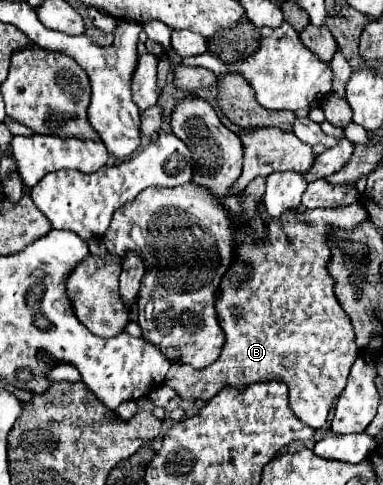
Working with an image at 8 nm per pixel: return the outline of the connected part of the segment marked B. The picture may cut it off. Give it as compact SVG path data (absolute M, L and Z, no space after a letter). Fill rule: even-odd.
M354 202L344 208L316 208L304 210L300 214L286 212L280 220L276 220L276 224L280 226L270 226L272 222L268 222L270 234L264 244L256 244L250 234L242 230L242 234L238 234L238 258L234 258L234 266L230 266L230 270L224 274L216 302L222 330L226 334L226 344L220 358L210 366L210 370L196 370L184 364L172 364L162 384L180 394L182 400L208 402L226 386L244 390L246 386L256 382L278 380L288 386L290 410L308 426L320 428L326 422L334 400L346 386L350 366L360 356L354 340L354 326L338 304L332 290L334 280L326 272L326 264L330 258L326 246L326 226L332 224L352 230L366 218L366 210L360 206L360 202Z

